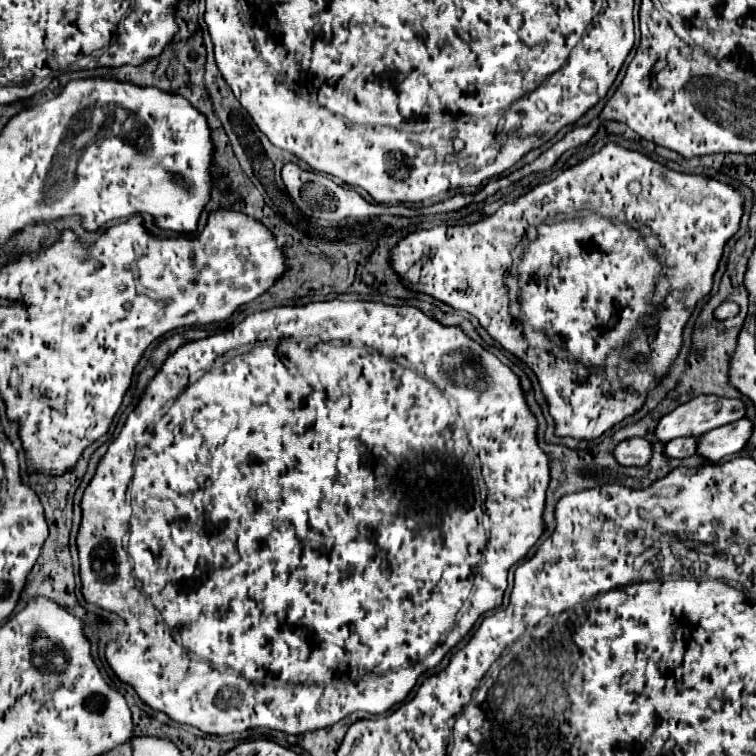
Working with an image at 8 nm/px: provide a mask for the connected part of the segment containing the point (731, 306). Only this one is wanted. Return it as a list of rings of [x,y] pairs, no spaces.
[[[722,302],[716,310],[714,310],[714,318],[716,320],[724,320],[724,318],[732,318],[738,314],[738,304],[736,302]]]

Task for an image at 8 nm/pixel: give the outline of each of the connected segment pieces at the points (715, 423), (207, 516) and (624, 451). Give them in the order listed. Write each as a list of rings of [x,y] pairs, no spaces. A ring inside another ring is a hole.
[[[694,396],[690,402],[680,404],[672,412],[664,414],[656,428],[654,438],[668,442],[674,438],[696,438],[704,432],[730,424],[744,416],[744,404],[740,400],[718,396]]]
[[[324,300],[324,302],[308,302],[308,304],[302,304],[302,306],[280,306],[280,308],[270,308],[270,310],[262,310],[262,312],[256,312],[256,314],[250,314],[250,316],[246,316],[246,318],[244,318],[244,320],[242,320],[242,322],[240,322],[240,324],[238,324],[238,326],[236,326],[236,328],[234,328],[234,330],[230,330],[230,332],[220,332],[220,334],[214,334],[214,336],[208,336],[208,338],[202,338],[202,340],[190,340],[190,342],[186,342],[186,344],[182,344],[182,346],[180,346],[180,348],[178,348],[178,350],[176,350],[176,352],[172,352],[172,354],[170,354],[170,356],[168,356],[168,358],[166,358],[166,360],[164,360],[164,364],[162,364],[162,366],[160,366],[160,370],[158,370],[158,374],[156,374],[156,376],[154,376],[154,378],[152,378],[152,380],[150,380],[150,384],[148,384],[148,388],[146,388],[146,392],[144,392],[144,396],[142,396],[142,398],[140,398],[140,402],[138,402],[138,404],[136,404],[136,408],[135,408],[135,409],[134,409],[134,410],[133,410],[133,411],[132,411],[132,412],[131,412],[131,413],[130,413],[130,414],[129,414],[129,416],[128,416],[128,417],[127,417],[127,418],[128,418],[128,419],[126,419],[126,421],[125,421],[125,423],[124,423],[124,426],[123,426],[123,427],[122,427],[122,429],[121,429],[121,431],[120,431],[120,433],[119,433],[119,434],[118,434],[118,436],[117,436],[117,437],[116,437],[116,438],[115,438],[115,439],[114,439],[114,440],[112,440],[112,442],[110,442],[110,446],[108,446],[108,450],[106,450],[106,454],[104,454],[104,456],[102,456],[102,458],[100,458],[100,462],[98,462],[98,466],[96,466],[96,474],[94,474],[94,476],[92,476],[92,480],[90,480],[90,482],[88,482],[88,486],[86,486],[86,490],[84,490],[84,496],[82,496],[82,502],[80,502],[80,508],[82,508],[82,522],[80,522],[80,530],[78,530],[78,536],[76,536],[76,544],[78,544],[78,558],[80,558],[80,580],[82,580],[82,596],[84,596],[84,600],[86,600],[86,602],[88,602],[88,604],[94,604],[94,606],[98,606],[98,608],[104,608],[104,610],[108,610],[108,612],[114,612],[114,614],[118,614],[118,616],[120,616],[120,618],[122,618],[122,620],[124,620],[124,630],[120,630],[120,632],[118,632],[118,636],[116,636],[116,638],[114,638],[114,640],[110,640],[110,642],[108,642],[108,644],[106,644],[106,660],[108,660],[108,664],[110,664],[110,666],[112,666],[112,670],[114,670],[114,672],[116,672],[116,676],[118,676],[118,678],[120,678],[120,680],[122,680],[122,682],[126,682],[126,684],[130,684],[130,686],[132,686],[132,688],[134,688],[134,690],[136,690],[136,694],[138,694],[138,696],[140,696],[140,700],[144,700],[144,704],[148,704],[148,706],[150,706],[150,708],[154,708],[154,710],[160,710],[160,712],[164,712],[164,714],[166,714],[166,716],[168,716],[168,718],[172,718],[172,720],[174,720],[174,722],[180,722],[180,724],[188,724],[188,726],[194,726],[194,728],[198,728],[198,730],[202,730],[202,732],[204,732],[204,734],[214,734],[214,736],[228,736],[228,734],[240,734],[240,732],[244,732],[244,730],[250,730],[250,728],[272,728],[272,730],[280,730],[280,732],[286,732],[286,734],[304,734],[304,732],[310,732],[310,730],[318,730],[318,728],[326,728],[326,726],[332,726],[332,724],[336,724],[336,722],[338,722],[338,720],[342,720],[342,718],[346,718],[346,716],[348,716],[348,714],[352,714],[352,712],[356,712],[356,710],[362,710],[362,712],[368,712],[368,714],[382,714],[382,712],[386,712],[386,710],[388,710],[388,708],[390,708],[390,706],[394,706],[394,704],[398,704],[398,702],[402,702],[402,700],[404,700],[404,698],[406,698],[406,696],[408,696],[408,692],[410,692],[410,690],[412,690],[412,688],[414,688],[414,684],[416,684],[416,680],[418,680],[418,678],[420,678],[420,676],[422,676],[422,674],[424,674],[424,672],[428,672],[428,670],[432,670],[432,668],[436,668],[436,666],[438,666],[438,664],[440,664],[440,662],[442,662],[442,658],[444,658],[444,656],[446,656],[446,654],[448,654],[448,652],[450,652],[450,650],[452,650],[452,648],[454,648],[454,646],[456,646],[456,644],[458,644],[458,642],[460,642],[460,640],[462,640],[462,638],[464,638],[464,636],[466,636],[466,634],[468,634],[468,632],[470,632],[470,628],[472,628],[472,626],[474,626],[474,622],[476,622],[476,620],[478,620],[478,618],[480,618],[480,614],[484,614],[484,612],[488,612],[488,610],[494,610],[494,608],[498,608],[498,606],[500,606],[500,604],[502,604],[502,596],[504,596],[504,590],[506,590],[506,586],[508,586],[508,582],[506,582],[506,578],[508,578],[508,570],[510,570],[510,566],[512,566],[512,564],[516,564],[516,562],[518,562],[518,560],[522,560],[522,558],[524,558],[524,556],[526,556],[526,554],[528,554],[528,550],[530,550],[530,548],[532,548],[532,546],[534,546],[534,544],[536,544],[536,542],[538,542],[538,538],[540,538],[540,536],[542,536],[542,532],[544,532],[544,530],[546,530],[546,522],[544,522],[544,500],[546,500],[546,490],[548,490],[548,484],[550,484],[550,456],[548,456],[548,454],[546,454],[546,452],[544,452],[544,450],[542,450],[542,448],[540,448],[540,446],[538,446],[538,436],[536,436],[536,434],[538,434],[538,422],[536,422],[536,416],[534,416],[534,414],[532,414],[532,412],[530,412],[530,408],[528,408],[528,404],[526,404],[526,398],[524,398],[524,390],[522,390],[522,386],[520,386],[520,378],[518,378],[518,376],[516,376],[516,374],[514,374],[514,372],[512,372],[512,370],[510,370],[510,368],[508,368],[508,366],[506,366],[506,364],[502,364],[502,362],[500,362],[500,360],[498,360],[498,358],[496,358],[496,356],[494,356],[494,354],[492,354],[492,352],[488,352],[488,350],[486,350],[486,348],[482,348],[482,346],[480,346],[480,344],[478,344],[478,342],[474,342],[474,340],[472,340],[472,338],[468,338],[468,336],[466,336],[466,334],[464,334],[464,330],[462,330],[462,328],[460,328],[460,326],[442,326],[442,324],[440,324],[440,322],[438,322],[438,320],[436,320],[436,318],[430,318],[430,316],[426,316],[426,314],[424,314],[424,312],[422,312],[422,310],[418,310],[418,308],[414,308],[414,306],[390,306],[390,304],[384,304],[384,302],[360,302],[360,300],[352,300],[352,302],[346,302],[346,300]],[[130,476],[132,476],[132,488],[130,488],[130,492],[132,492],[132,510],[130,510],[130,504],[128,504],[128,484],[130,484]],[[128,520],[130,520],[130,538],[134,538],[134,540],[128,540],[128,550],[126,550],[126,536],[128,536]]]
[[[630,438],[630,440],[622,440],[614,450],[612,450],[614,458],[622,464],[622,466],[642,466],[650,460],[652,456],[652,448],[646,440],[642,438]]]

